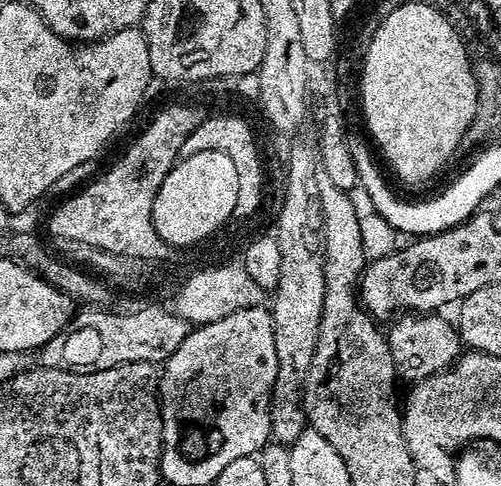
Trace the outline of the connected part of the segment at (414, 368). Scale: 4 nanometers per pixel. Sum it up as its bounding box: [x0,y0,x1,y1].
[385,312,461,384]

